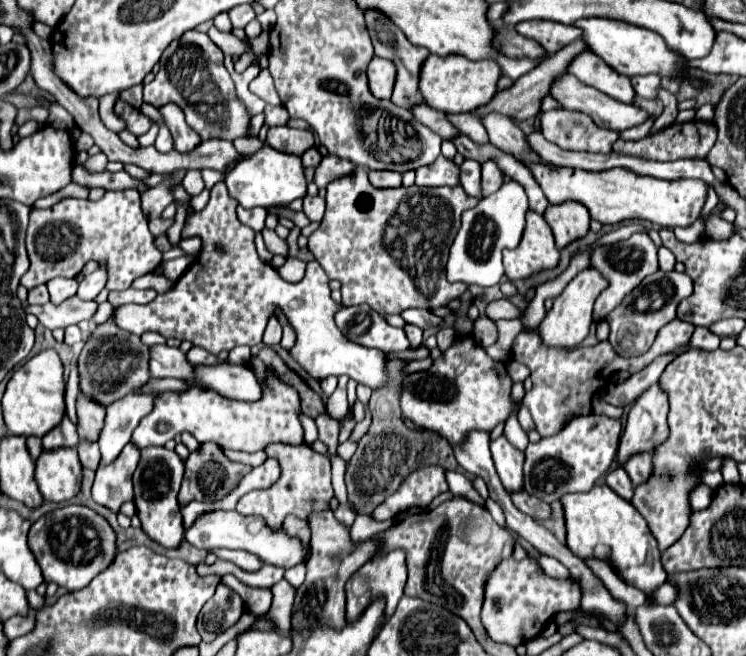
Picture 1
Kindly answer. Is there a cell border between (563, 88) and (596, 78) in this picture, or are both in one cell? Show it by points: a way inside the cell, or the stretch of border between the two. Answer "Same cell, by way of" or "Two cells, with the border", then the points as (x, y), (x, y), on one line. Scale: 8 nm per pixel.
Two cells, with the border (570, 73), (576, 76), (576, 79), (579, 79), (585, 86), (596, 88), (619, 102), (634, 104)

